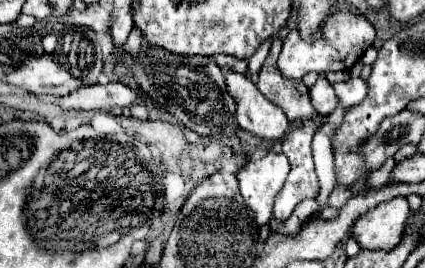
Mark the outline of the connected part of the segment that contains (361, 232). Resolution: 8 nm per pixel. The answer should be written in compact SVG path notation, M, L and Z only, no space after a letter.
M396 197L358 217L352 225L352 237L366 251L392 251L400 243L408 219L408 201Z

